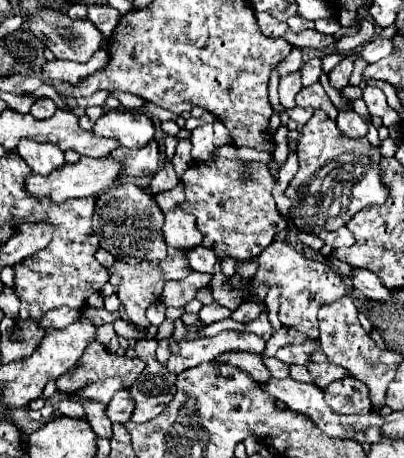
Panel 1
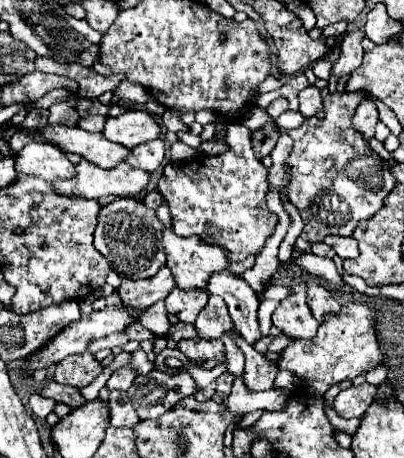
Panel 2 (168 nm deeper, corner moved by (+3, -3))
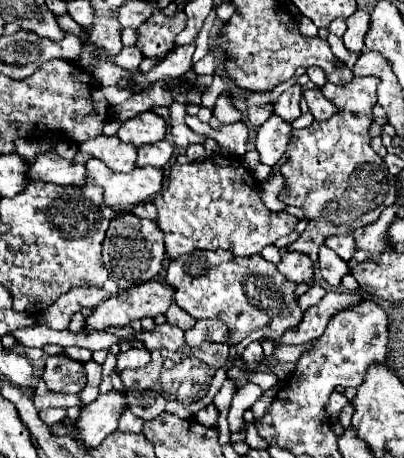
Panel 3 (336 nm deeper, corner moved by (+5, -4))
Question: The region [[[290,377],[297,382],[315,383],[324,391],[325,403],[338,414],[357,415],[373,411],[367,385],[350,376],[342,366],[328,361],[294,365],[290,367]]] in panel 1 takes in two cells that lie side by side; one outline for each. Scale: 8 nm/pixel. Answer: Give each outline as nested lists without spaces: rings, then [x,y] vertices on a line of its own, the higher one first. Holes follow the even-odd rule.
[[[325,361],[323,364],[310,362],[305,366],[294,365],[290,367],[290,377],[292,380],[315,383],[322,390],[324,390],[328,383],[334,382],[334,380],[348,378],[349,375],[349,371],[345,368],[328,361]]]
[[[353,376],[334,380],[323,391],[325,403],[338,414],[357,415],[373,411],[367,385]]]

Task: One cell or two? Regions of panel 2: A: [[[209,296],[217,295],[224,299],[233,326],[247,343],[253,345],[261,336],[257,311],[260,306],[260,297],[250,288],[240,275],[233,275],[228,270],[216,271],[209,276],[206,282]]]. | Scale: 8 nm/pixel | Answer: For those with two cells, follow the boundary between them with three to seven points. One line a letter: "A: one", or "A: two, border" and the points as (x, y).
A: one

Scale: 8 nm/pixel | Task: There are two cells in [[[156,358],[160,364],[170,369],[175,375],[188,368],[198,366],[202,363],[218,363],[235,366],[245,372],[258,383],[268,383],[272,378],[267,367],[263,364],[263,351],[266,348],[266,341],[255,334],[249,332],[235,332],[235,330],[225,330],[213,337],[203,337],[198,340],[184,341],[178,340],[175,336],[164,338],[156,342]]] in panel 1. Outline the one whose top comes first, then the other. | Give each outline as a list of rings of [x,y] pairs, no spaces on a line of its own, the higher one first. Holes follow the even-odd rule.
[[[225,330],[219,332],[216,336],[213,337],[203,337],[198,340],[184,341],[178,340],[175,336],[170,338],[164,338],[156,342],[156,358],[160,364],[170,369],[170,372],[173,372],[175,375],[185,371],[188,368],[198,366],[202,363],[212,363],[220,355],[223,355],[225,352],[231,351],[245,351],[251,353],[259,353],[263,355],[263,351],[266,348],[266,341],[255,334],[250,334],[249,332],[235,332],[235,330]]]
[[[245,351],[225,352],[215,358],[214,363],[227,364],[240,368],[249,373],[249,376],[258,383],[268,383],[272,378],[267,367],[263,364],[262,355]]]

